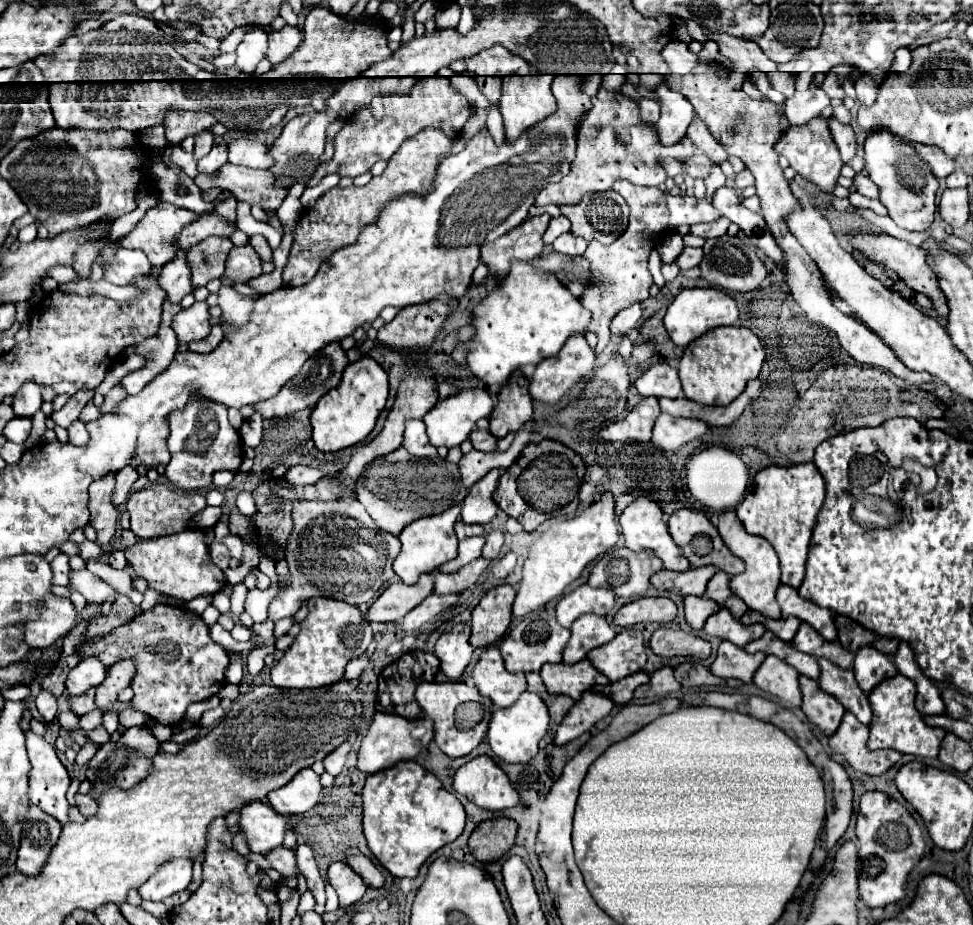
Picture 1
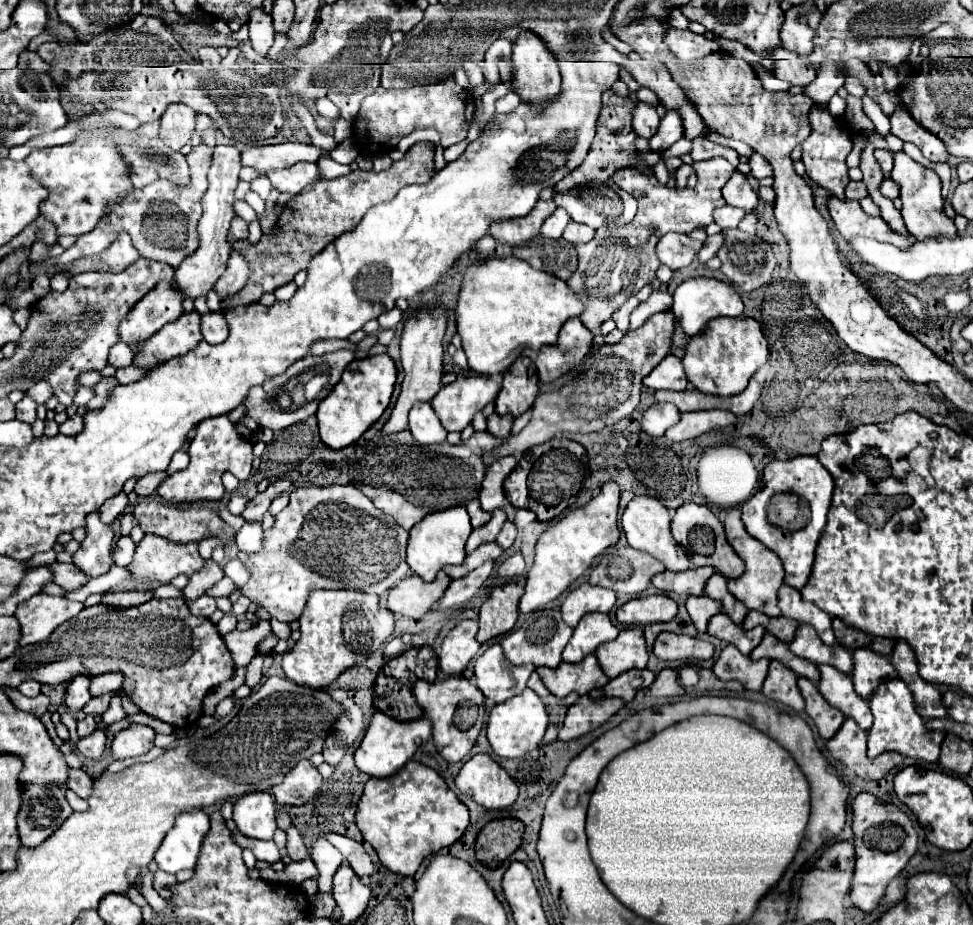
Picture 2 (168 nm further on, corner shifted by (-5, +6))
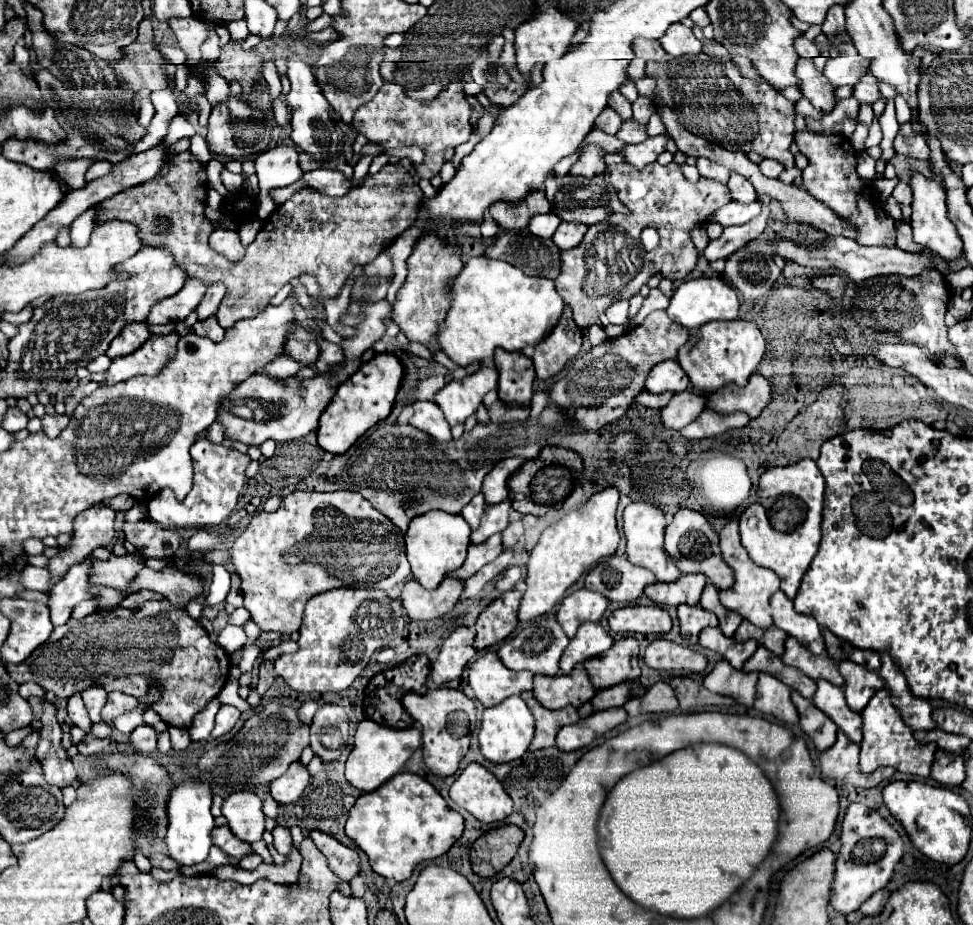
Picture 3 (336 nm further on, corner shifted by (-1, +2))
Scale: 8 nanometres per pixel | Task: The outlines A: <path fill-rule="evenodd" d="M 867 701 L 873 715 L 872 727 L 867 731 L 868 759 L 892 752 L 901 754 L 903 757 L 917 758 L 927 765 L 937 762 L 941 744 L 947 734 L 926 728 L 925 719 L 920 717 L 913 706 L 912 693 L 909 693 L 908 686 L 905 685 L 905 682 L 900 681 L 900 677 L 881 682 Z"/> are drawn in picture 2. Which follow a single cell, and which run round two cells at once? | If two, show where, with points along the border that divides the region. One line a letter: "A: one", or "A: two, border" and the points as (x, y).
A: one

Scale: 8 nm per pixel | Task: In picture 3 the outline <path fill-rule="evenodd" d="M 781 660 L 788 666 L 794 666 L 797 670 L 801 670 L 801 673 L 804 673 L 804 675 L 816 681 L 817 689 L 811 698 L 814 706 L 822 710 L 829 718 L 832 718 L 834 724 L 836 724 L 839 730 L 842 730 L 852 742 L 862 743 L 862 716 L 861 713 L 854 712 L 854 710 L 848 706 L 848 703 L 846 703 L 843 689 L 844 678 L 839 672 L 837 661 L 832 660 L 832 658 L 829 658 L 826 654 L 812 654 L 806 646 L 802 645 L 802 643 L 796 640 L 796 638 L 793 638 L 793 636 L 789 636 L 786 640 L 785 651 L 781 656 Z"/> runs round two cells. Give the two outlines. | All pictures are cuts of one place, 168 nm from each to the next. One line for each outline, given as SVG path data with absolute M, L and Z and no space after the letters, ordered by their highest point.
M789 636L785 642L785 651L781 660L788 666L794 666L801 673L812 680L824 679L833 685L843 687L844 678L839 672L837 661L832 660L826 654L812 654L799 640Z
M824 679L815 680L817 689L811 701L816 708L819 708L832 718L838 726L855 743L862 743L862 716L854 712L846 703L843 687L833 685L832 682Z

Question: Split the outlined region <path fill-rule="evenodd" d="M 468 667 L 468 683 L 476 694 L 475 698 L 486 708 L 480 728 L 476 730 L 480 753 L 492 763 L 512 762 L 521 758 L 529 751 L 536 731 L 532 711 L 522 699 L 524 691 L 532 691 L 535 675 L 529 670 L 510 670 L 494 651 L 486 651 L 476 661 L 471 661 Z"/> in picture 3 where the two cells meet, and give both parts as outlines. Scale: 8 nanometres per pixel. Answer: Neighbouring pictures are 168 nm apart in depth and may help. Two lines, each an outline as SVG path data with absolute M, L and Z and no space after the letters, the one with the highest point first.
M486 651L468 665L468 683L474 690L475 698L485 708L491 708L506 698L532 691L533 676L529 670L510 670L500 661L497 652Z
M522 695L506 698L500 704L486 708L481 721L480 728L476 730L476 733L480 753L486 760L492 763L512 762L529 751L536 731L535 718L533 718L532 711L526 705L525 700L522 699Z

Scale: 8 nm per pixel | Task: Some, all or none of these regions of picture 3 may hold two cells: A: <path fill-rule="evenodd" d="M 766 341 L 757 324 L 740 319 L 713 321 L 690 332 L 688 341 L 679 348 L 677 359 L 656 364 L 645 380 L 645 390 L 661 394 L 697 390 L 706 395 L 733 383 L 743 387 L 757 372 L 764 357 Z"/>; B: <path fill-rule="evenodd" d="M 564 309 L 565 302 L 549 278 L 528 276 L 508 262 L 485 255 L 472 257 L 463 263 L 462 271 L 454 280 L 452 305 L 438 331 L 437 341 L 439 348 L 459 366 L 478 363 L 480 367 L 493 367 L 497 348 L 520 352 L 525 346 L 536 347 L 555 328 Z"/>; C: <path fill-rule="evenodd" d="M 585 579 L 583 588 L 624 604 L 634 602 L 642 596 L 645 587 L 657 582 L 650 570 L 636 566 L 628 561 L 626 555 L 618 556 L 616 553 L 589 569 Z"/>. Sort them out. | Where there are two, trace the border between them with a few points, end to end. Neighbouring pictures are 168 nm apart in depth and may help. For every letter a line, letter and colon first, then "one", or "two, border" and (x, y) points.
A: two, border (677, 359), (677, 363), (687, 376), (693, 389)
B: one
C: one

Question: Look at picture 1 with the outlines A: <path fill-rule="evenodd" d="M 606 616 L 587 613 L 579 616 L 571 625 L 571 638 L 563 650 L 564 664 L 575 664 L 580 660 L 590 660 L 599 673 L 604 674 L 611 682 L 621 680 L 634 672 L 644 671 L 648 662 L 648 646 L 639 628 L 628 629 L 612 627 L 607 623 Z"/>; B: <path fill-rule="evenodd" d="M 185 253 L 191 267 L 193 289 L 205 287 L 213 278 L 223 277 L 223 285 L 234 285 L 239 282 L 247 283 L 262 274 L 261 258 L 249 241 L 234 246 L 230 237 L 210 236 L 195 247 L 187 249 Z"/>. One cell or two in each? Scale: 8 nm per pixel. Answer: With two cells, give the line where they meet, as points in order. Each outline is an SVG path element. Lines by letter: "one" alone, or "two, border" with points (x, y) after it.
A: two, border (618, 630), (611, 639), (593, 647), (586, 654), (586, 658)
B: two, border (234, 246), (227, 254), (223, 277)

